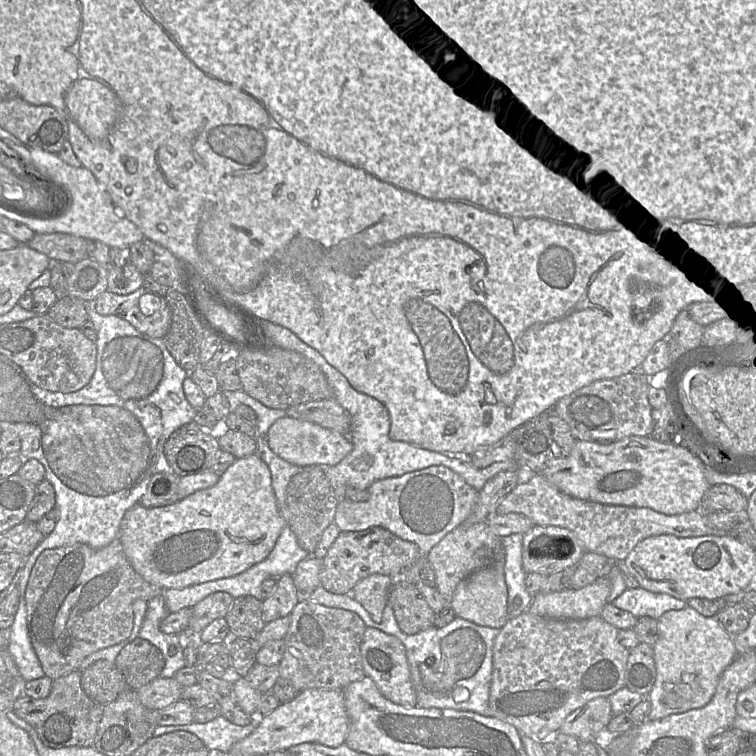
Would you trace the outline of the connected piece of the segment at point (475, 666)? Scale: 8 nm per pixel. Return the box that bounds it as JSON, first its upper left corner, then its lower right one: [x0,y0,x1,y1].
[309,586,500,717]

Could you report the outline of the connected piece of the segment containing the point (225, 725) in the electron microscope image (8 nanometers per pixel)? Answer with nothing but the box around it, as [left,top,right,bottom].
[174,715,256,755]

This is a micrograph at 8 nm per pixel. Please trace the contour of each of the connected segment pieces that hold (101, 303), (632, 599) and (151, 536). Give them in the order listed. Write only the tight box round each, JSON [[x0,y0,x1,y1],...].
[[94,286,171,338],[612,586,687,620],[118,453,286,590]]

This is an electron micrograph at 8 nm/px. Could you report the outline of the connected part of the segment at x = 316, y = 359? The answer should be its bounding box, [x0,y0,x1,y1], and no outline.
[246,313,536,501]

